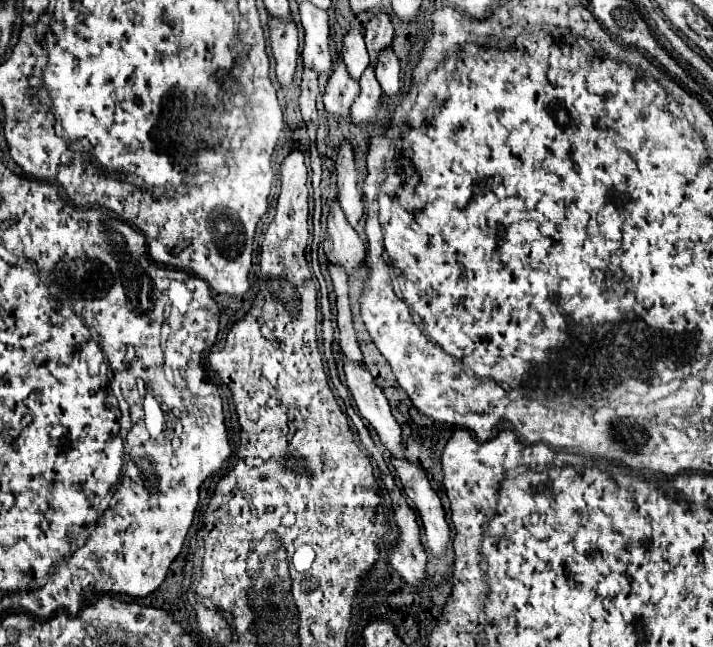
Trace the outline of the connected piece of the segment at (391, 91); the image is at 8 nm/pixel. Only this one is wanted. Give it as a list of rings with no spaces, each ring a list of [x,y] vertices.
[[[393,49],[383,51],[383,57],[379,57],[379,65],[375,67],[375,75],[387,97],[399,95],[399,89],[401,89],[401,85],[397,85],[397,83],[401,83],[399,81],[399,61],[397,61]]]

